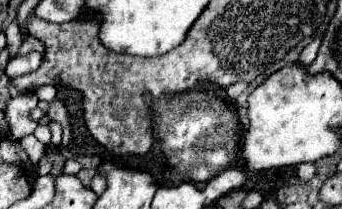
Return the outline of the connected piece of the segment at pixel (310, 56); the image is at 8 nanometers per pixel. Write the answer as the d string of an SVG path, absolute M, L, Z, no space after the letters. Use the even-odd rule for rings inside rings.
M317 37L315 41L311 41L311 43L301 51L301 55L299 55L299 65L301 65L301 67L309 67L309 65L315 61L317 51L319 51L319 45L321 45L321 37Z

